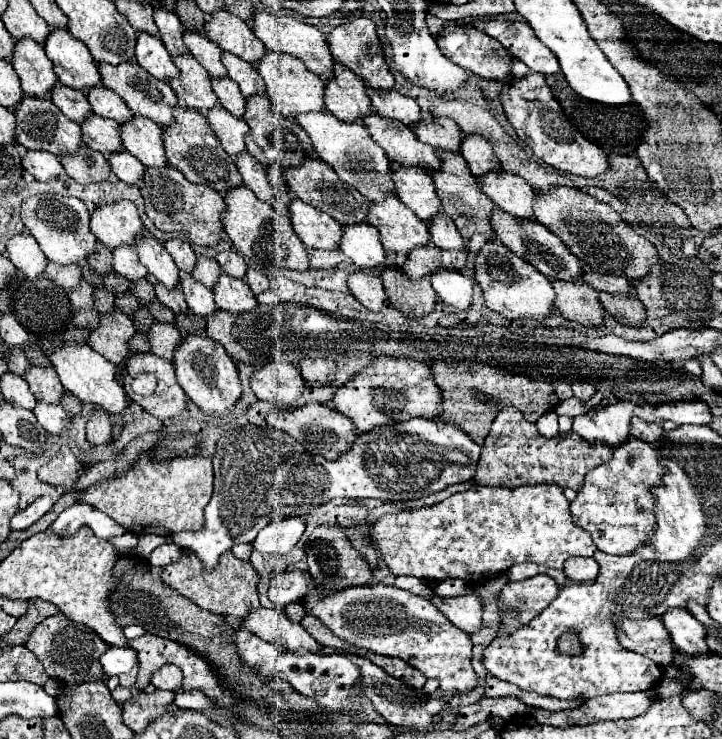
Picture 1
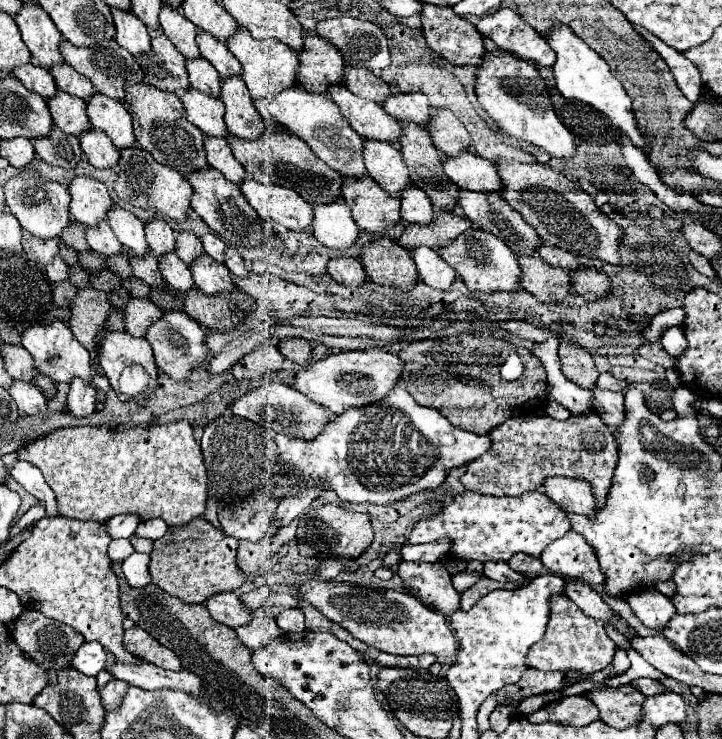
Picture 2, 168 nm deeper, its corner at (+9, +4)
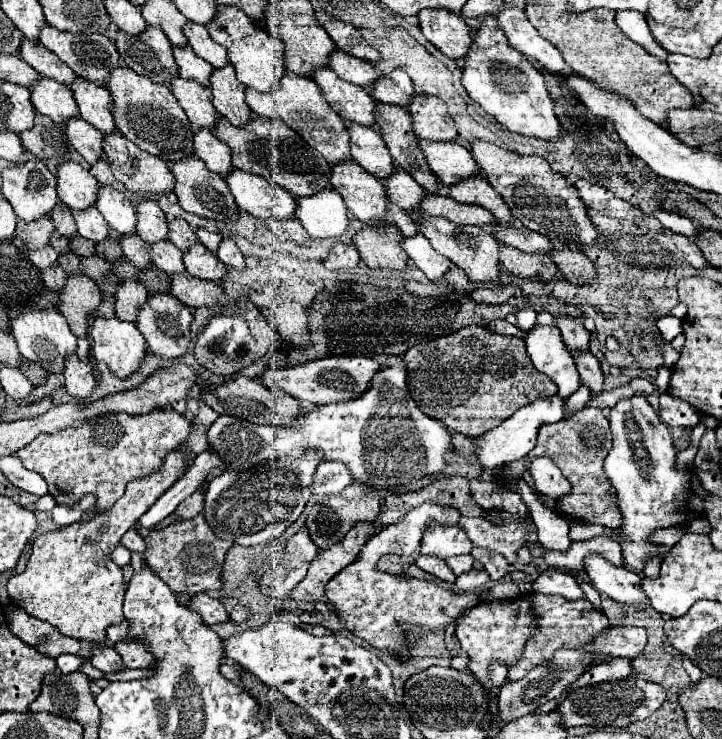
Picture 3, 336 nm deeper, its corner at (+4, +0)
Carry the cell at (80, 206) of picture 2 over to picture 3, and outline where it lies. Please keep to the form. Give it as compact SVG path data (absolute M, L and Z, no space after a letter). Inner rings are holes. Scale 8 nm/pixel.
M64 161L56 171L56 193L62 203L70 209L82 209L94 205L94 195L100 183L90 175L90 171L82 169L74 161Z

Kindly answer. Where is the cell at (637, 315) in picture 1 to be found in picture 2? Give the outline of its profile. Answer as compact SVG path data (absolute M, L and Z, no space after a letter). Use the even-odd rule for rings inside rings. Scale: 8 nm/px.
M595 269L573 271L571 285L573 285L573 291L577 291L583 299L589 299L589 301L609 297L609 291L611 291L609 277L603 271L595 271Z

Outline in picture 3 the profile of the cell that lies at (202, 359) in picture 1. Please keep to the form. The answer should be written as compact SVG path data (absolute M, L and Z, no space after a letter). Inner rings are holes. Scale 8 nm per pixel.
M154 293L148 297L148 301L142 305L136 327L144 335L148 349L160 357L176 359L182 353L186 353L188 339L190 339L190 323L192 323L192 311L182 301L178 301L170 293Z

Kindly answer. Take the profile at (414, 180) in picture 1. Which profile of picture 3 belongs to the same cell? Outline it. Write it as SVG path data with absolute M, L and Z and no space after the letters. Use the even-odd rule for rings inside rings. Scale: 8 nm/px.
M348 123L346 129L350 133L352 159L378 179L392 175L392 159L380 133L374 127L364 127L358 123Z

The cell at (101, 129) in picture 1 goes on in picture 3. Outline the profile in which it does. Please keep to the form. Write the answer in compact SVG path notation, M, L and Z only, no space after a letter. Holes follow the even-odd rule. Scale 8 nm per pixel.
M48 77L38 79L30 87L30 101L38 113L48 115L58 125L62 125L68 117L78 115L78 107L70 95L70 89Z

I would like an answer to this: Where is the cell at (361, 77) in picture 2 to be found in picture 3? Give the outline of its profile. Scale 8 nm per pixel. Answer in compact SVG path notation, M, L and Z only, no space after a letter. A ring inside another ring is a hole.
M334 49L330 53L328 67L332 67L340 79L354 83L354 85L360 85L360 87L374 83L374 79L378 77L376 69L368 61L358 59L342 49Z

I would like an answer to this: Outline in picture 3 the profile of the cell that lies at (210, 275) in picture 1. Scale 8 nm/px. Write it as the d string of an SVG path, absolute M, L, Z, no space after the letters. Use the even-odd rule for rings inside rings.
M176 217L176 219L168 221L168 239L170 239L180 251L186 251L192 243L198 241L194 229L192 229L182 217Z

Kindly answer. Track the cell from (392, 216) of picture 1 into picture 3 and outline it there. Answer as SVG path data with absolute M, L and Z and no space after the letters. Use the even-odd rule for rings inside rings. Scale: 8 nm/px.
M354 159L332 165L330 185L342 195L348 211L360 221L380 221L386 217L388 199L380 179L366 173Z

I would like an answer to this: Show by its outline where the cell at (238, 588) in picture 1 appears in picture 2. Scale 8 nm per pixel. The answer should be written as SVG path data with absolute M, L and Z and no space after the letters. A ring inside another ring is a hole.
M197 517L187 523L187 527L169 527L165 537L155 541L149 573L153 583L169 595L179 597L185 603L203 605L205 599L217 593L235 591L247 581L247 575L237 565L237 547L239 541L235 537L227 537L209 521Z

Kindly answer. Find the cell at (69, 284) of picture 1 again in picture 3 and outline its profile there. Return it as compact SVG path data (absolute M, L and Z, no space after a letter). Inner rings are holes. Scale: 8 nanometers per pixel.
M40 217L36 221L18 219L18 223L16 223L16 237L28 249L36 249L36 247L48 245L52 231L54 231L54 223L50 221L50 217Z

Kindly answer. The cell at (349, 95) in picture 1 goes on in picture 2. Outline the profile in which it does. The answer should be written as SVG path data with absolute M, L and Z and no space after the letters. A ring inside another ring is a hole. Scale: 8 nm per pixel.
M305 35L305 47L299 53L299 83L313 95L327 95L329 87L343 83L343 57L329 41L317 35Z

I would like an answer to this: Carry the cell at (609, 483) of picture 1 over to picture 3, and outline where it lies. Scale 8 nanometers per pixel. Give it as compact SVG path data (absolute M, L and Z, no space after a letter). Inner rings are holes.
M536 457L526 465L526 469L532 475L534 485L540 493L544 493L552 499L560 499L566 493L570 493L568 479L562 475L562 471L558 469L558 465L552 459Z

